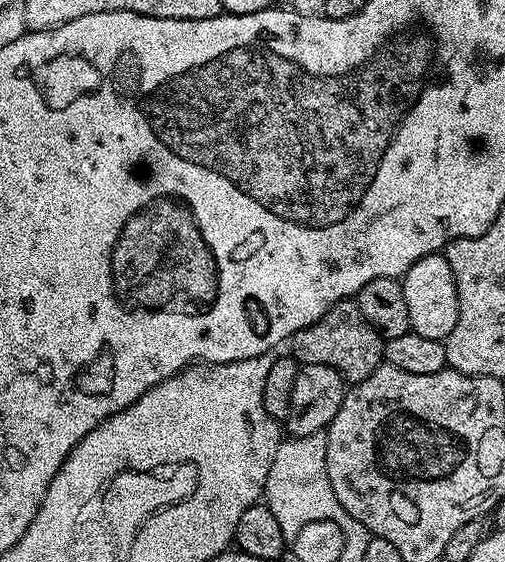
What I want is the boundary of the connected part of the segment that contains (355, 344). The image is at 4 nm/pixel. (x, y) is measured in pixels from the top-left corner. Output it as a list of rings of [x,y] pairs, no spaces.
[[[353,299],[335,302],[323,319],[311,323],[311,327],[295,331],[291,338],[292,345],[291,356],[298,366],[323,363],[327,367],[335,367],[335,371],[339,371],[339,375],[349,383],[367,379],[371,371],[383,364],[383,339],[375,327],[363,319],[363,311],[359,311]]]

